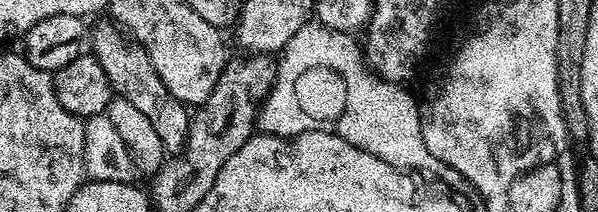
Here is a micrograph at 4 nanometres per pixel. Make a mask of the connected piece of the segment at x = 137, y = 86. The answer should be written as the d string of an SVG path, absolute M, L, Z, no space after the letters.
M109 22L99 23L94 30L92 27L91 42L92 38L91 53L99 60L103 72L107 72L109 85L122 99L129 101L132 106L139 108L139 112L143 112L152 119L166 155L172 156L181 153L182 148L185 147L185 138L189 135L190 111L180 98L172 98L167 92L167 88L155 72L149 59L149 53L145 51L144 46L128 37L125 39Z

